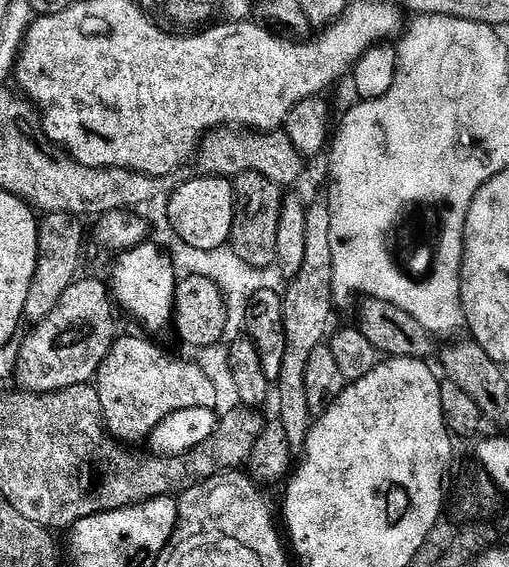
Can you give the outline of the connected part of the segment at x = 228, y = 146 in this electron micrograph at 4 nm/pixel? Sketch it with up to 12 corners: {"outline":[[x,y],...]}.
{"outline":[[218,127],[199,145],[202,174],[258,173],[282,187],[307,168],[277,131]]}

